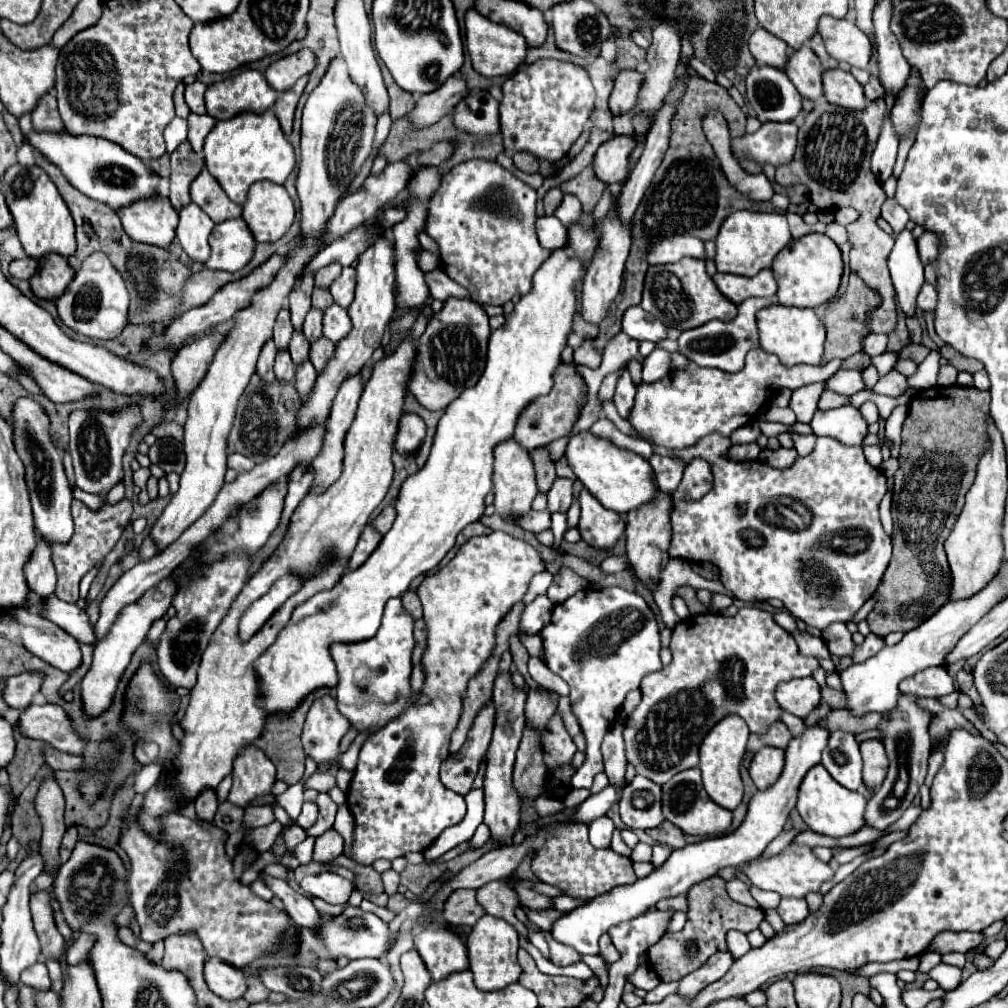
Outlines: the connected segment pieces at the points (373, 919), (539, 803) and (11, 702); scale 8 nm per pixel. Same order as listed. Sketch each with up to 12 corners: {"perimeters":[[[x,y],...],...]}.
{"perimeters":[[[348,906],[312,934],[298,958],[382,958],[388,924]],[[540,796],[534,807],[540,816],[554,815],[565,809],[555,798]],[[42,674],[6,678],[2,698],[24,710],[40,692]]]}

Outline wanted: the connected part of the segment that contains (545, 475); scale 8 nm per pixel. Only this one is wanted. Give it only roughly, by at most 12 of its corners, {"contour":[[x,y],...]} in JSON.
{"contour":[[546,448],[532,450],[538,492],[548,492],[556,480]]}

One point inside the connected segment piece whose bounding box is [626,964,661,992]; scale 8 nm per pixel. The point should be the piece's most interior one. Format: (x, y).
(644, 978)

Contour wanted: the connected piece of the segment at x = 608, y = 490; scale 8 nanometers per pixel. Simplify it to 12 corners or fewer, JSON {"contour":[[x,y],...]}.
{"contour":[[592,432],[570,436],[568,466],[608,510],[654,500],[642,456]]}

